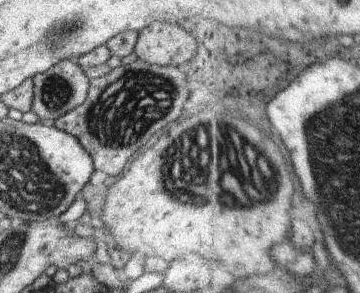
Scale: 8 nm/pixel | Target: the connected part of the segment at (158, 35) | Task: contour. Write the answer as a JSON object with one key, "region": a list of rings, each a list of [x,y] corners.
{"region":[[[155,21],[139,31],[134,52],[137,59],[155,65],[181,65],[195,56],[197,44],[177,25]]]}

